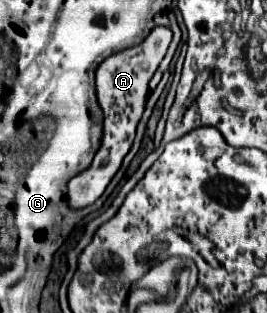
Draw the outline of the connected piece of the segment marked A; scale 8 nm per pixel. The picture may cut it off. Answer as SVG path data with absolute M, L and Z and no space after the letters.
M155 27L153 33L141 45L135 45L135 47L125 49L117 55L111 55L99 65L99 69L97 69L97 99L99 99L99 105L105 115L103 143L93 159L93 165L69 181L67 197L69 197L71 207L75 207L75 209L87 207L95 199L99 199L103 195L105 187L109 185L109 181L113 179L113 175L117 173L117 169L121 167L123 157L129 153L129 149L133 145L137 123L139 123L139 119L145 111L145 105L147 105L149 81L155 75L159 63L163 61L169 43L171 43L171 29Z

